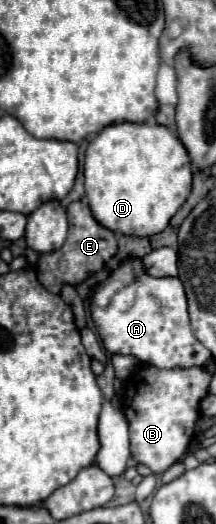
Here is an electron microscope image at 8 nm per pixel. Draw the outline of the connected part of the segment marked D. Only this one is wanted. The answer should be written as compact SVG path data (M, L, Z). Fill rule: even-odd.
M121 122L103 128L87 146L85 152L85 194L89 200L89 208L105 228L113 232L121 232L127 236L153 236L167 228L169 220L175 212L185 204L191 192L191 160L181 140L169 132L165 126L145 122Z

